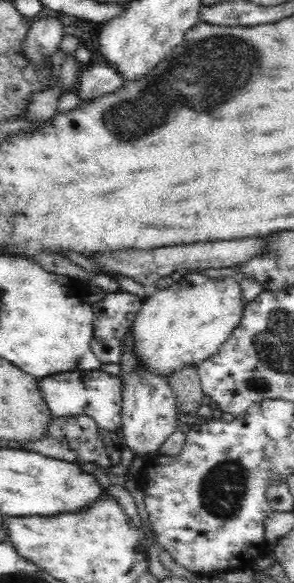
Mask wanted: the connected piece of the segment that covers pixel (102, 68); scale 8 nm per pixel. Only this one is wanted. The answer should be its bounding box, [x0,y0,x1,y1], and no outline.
[76,62,127,102]

